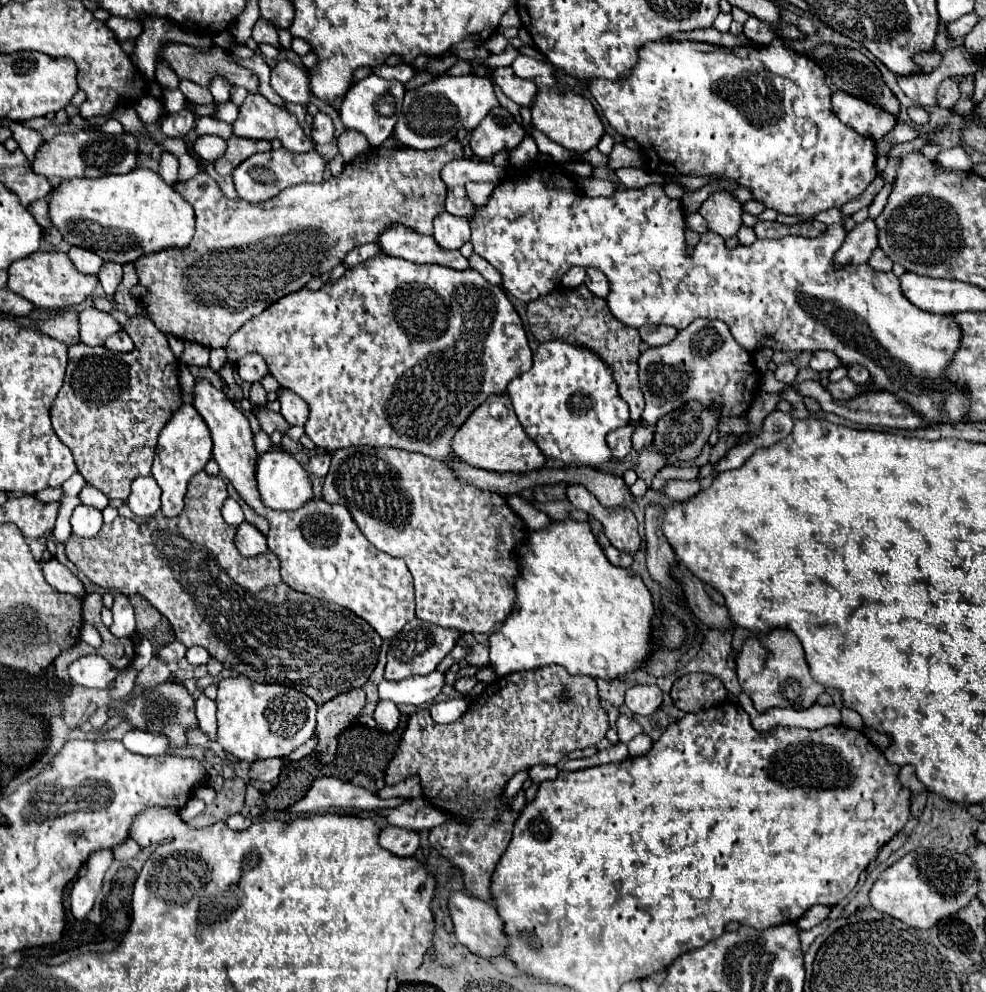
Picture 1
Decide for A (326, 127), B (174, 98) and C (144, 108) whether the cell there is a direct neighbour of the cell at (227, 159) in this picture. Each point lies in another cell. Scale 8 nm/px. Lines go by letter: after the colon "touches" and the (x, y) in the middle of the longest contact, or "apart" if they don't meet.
A: apart
B: apart
C: apart

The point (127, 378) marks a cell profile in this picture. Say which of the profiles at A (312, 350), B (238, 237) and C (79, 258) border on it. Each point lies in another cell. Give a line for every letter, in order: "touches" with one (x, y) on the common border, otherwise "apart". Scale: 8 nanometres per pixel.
A: apart
B: touches (156, 326)
C: apart

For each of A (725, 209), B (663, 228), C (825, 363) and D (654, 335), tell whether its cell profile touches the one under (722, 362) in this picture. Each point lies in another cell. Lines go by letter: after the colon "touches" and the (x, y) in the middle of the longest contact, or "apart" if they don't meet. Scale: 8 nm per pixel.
A: apart
B: touches (726, 325)
C: apart
D: touches (665, 343)

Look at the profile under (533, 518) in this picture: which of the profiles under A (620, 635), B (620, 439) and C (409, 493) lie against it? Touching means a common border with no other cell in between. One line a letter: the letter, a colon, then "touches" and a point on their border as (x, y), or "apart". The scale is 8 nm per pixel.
A: touches (540, 529)
B: apart
C: touches (516, 514)

